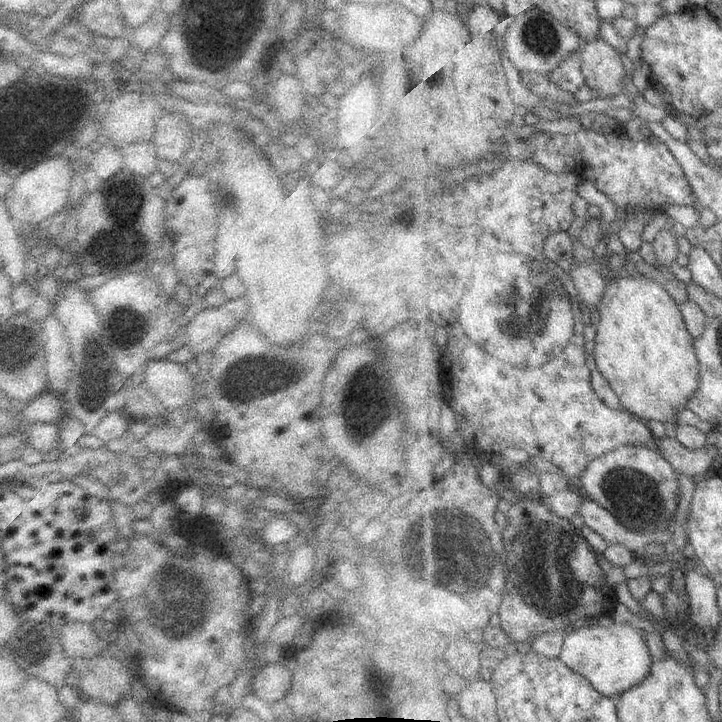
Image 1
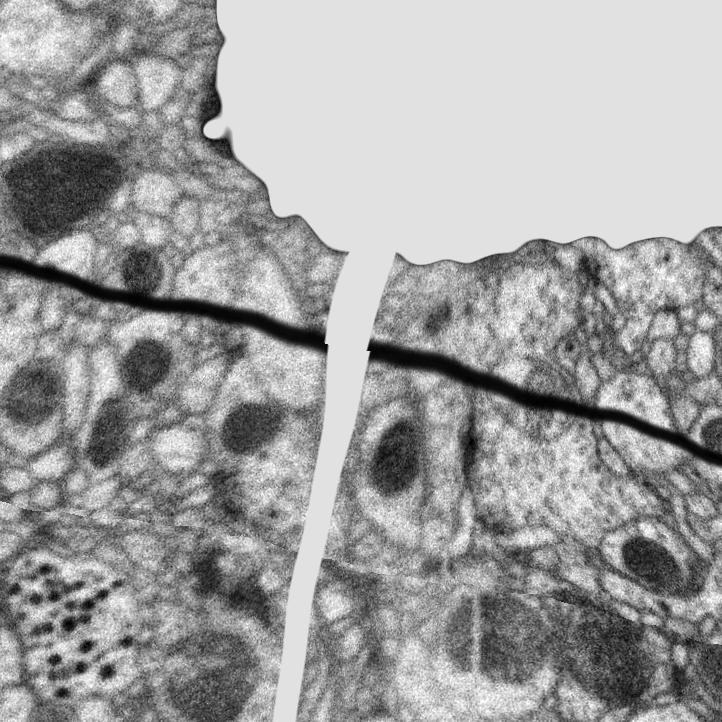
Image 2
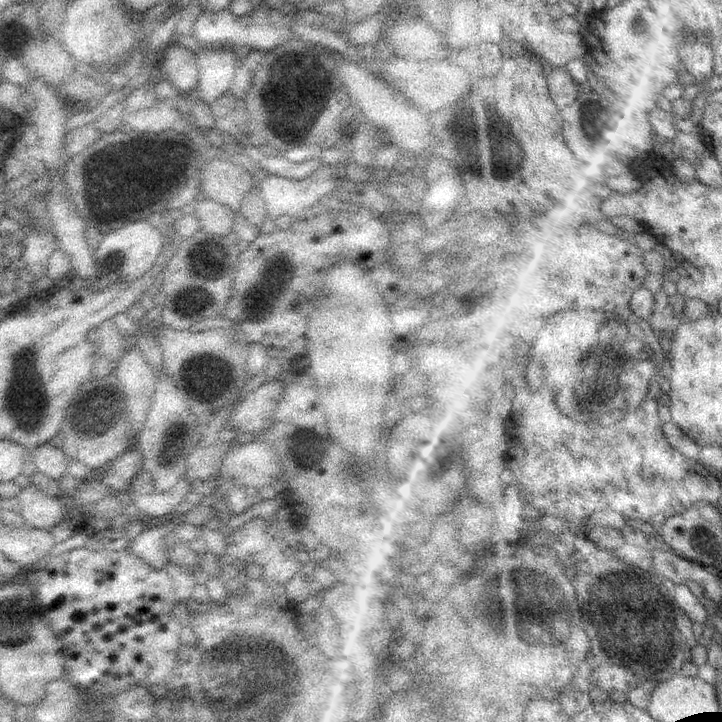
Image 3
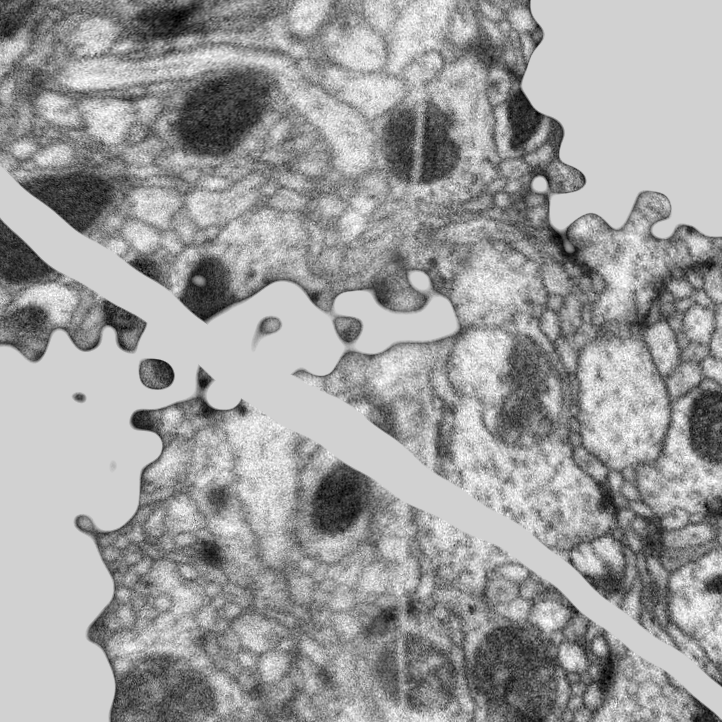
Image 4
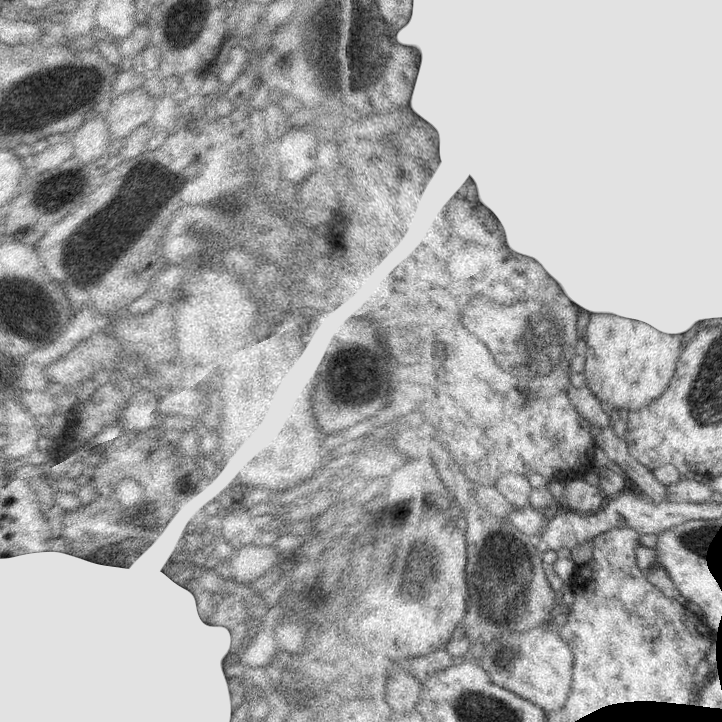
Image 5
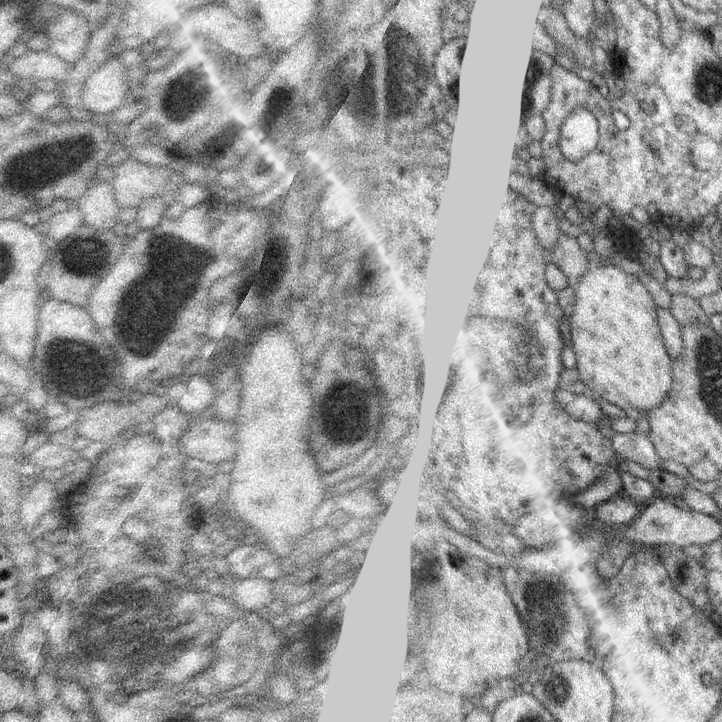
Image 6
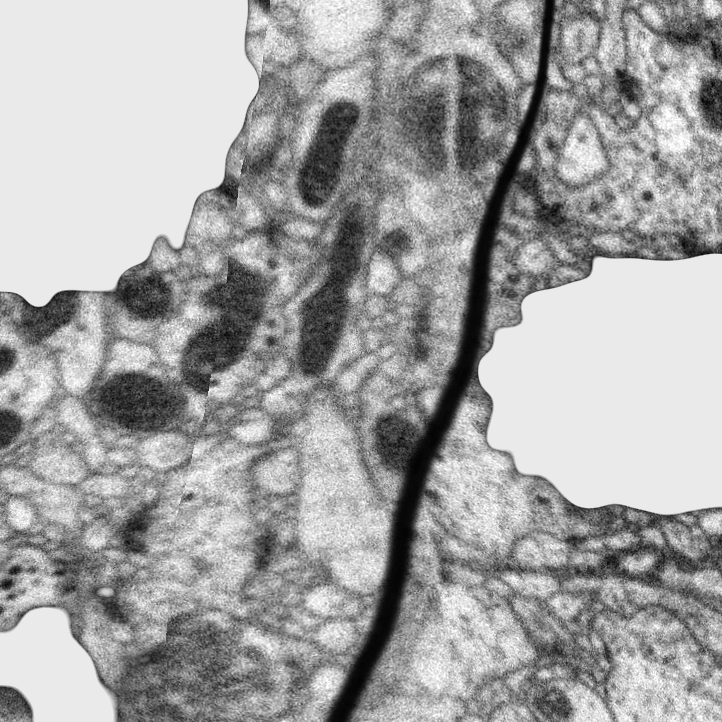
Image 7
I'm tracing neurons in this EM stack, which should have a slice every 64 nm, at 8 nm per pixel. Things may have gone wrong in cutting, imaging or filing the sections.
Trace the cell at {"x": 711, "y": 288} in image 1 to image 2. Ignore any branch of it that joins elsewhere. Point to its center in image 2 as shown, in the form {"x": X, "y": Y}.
{"x": 701, "y": 347}

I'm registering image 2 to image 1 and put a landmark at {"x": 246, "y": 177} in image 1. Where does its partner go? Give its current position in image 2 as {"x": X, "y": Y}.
{"x": 254, "y": 253}

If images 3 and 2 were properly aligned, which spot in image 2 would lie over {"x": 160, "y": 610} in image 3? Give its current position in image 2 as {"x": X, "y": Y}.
{"x": 119, "y": 611}

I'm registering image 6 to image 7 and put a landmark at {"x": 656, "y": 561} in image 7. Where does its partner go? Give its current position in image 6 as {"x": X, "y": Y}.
{"x": 642, "y": 508}

